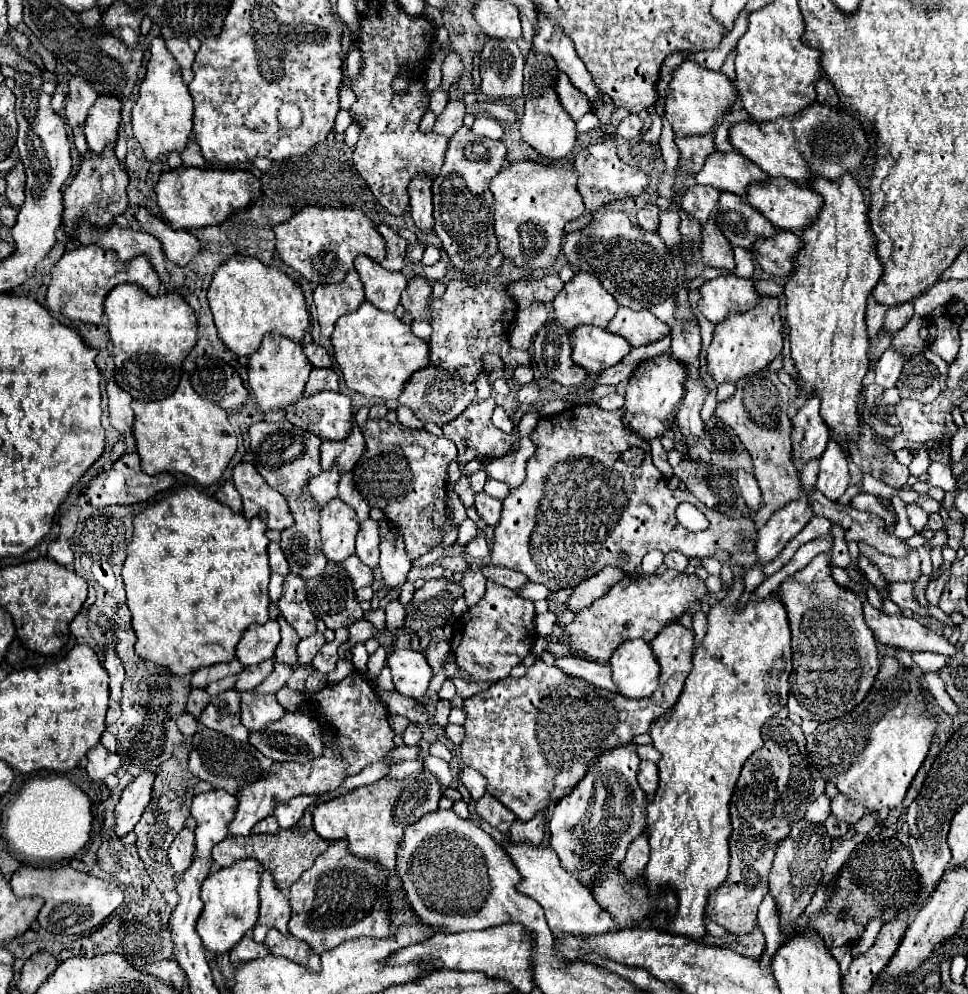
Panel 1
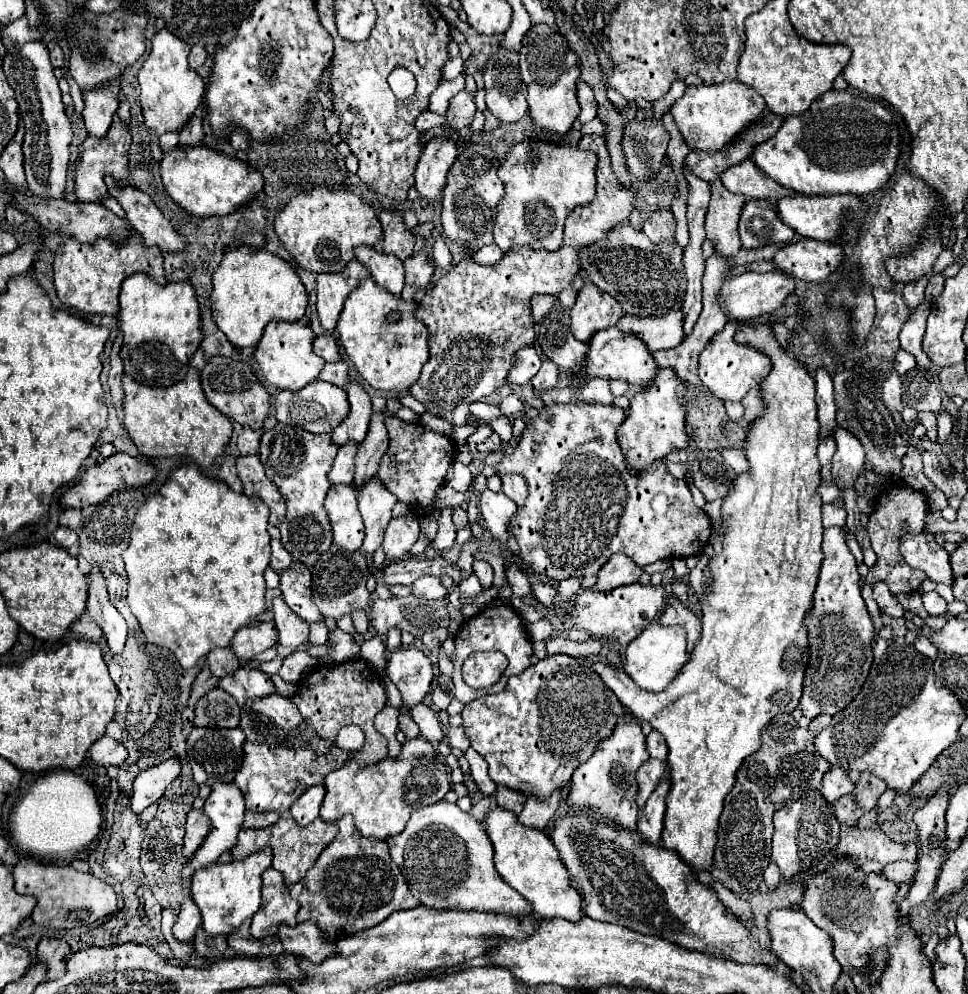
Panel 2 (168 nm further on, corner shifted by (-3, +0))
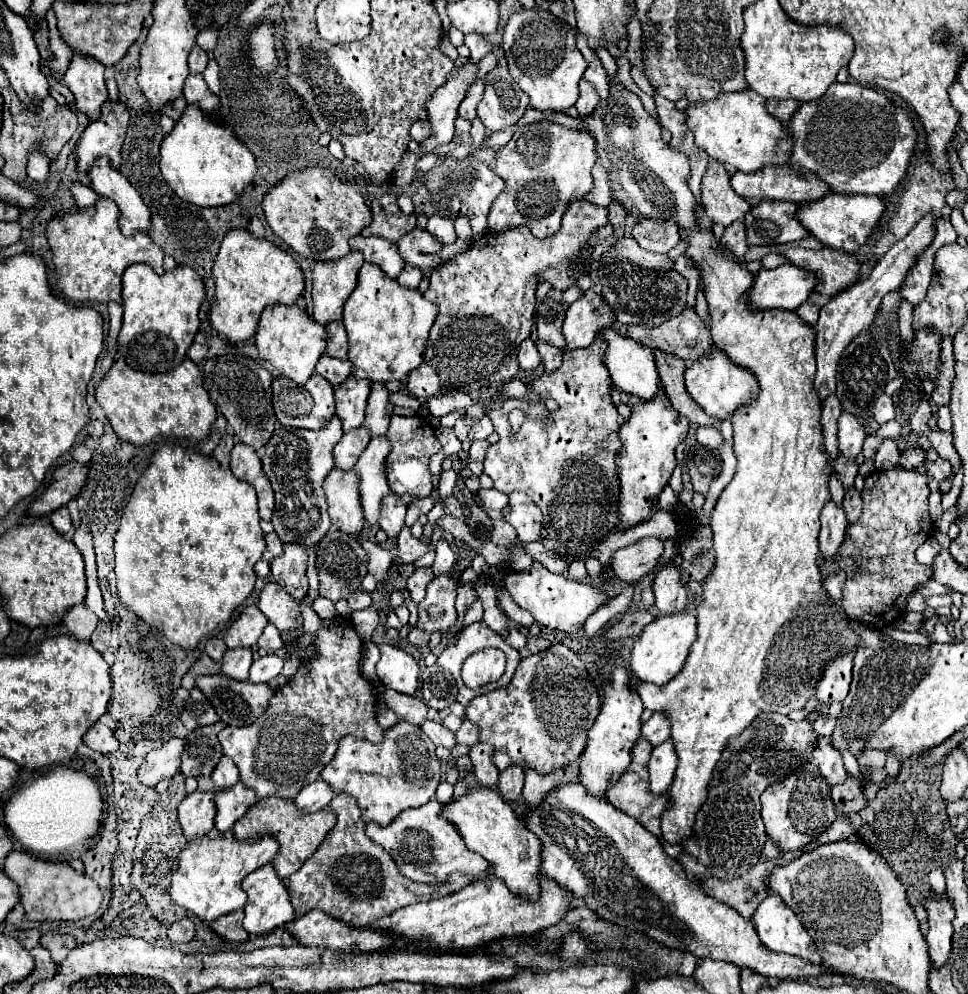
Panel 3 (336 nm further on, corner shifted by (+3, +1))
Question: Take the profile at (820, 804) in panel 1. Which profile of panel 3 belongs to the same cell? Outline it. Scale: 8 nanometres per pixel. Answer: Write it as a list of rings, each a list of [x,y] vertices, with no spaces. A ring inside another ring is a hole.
[[[817,734],[817,748],[813,750],[813,760],[817,764],[817,768],[821,770],[821,774],[825,776],[825,780],[835,786],[837,782],[845,780],[845,766],[841,760],[841,752],[833,746],[833,738],[831,736],[819,736]]]

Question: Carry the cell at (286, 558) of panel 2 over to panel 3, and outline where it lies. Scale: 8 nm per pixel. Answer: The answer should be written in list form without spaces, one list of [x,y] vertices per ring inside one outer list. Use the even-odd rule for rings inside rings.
[[[271,532],[271,534],[265,534],[265,540],[267,540],[267,550],[263,552],[263,560],[271,560],[271,558],[279,556],[281,550],[283,550],[279,536],[275,532]]]

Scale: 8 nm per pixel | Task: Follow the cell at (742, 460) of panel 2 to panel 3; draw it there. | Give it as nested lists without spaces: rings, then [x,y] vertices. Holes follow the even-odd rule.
[[[699,426],[697,428],[697,442],[703,446],[709,446],[709,448],[719,448],[723,438],[715,426]]]

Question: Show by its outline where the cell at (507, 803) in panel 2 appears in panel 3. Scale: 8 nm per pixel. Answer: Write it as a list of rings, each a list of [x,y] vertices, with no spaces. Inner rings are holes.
[[[511,766],[511,768],[505,768],[501,772],[501,778],[499,778],[499,792],[503,796],[503,800],[507,802],[513,802],[521,796],[521,790],[523,790],[523,768],[517,768],[517,766]]]

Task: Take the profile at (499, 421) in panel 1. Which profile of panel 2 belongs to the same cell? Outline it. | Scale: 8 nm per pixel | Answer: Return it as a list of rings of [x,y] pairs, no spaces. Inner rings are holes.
[[[479,401],[479,403],[473,403],[473,405],[471,405],[471,415],[475,415],[477,419],[493,421],[493,419],[501,417],[501,409],[499,409],[497,405],[493,405],[493,403],[483,403],[483,401]]]

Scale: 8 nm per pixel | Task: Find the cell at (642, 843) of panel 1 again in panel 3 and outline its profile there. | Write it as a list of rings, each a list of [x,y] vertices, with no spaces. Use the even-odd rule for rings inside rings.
[[[669,738],[663,744],[655,746],[651,752],[649,774],[651,774],[651,790],[655,794],[669,790],[675,776],[675,768],[677,768],[677,754],[675,754],[673,740]]]

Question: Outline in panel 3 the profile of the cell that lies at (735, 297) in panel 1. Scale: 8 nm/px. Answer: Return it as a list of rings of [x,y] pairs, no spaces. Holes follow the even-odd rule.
[[[791,264],[773,270],[761,270],[751,288],[751,306],[761,310],[797,310],[811,296],[815,284],[815,274]]]

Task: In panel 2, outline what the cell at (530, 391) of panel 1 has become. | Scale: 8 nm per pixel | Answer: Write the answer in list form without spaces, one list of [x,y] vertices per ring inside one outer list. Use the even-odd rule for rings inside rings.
[[[543,359],[543,365],[541,365],[539,373],[531,379],[531,385],[539,393],[549,391],[557,385],[557,375],[559,375],[559,369],[555,369],[555,365],[549,359]]]

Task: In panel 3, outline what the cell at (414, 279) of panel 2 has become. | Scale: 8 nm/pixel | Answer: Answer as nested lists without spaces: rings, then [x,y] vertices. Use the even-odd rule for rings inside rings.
[[[415,228],[411,232],[407,232],[401,242],[397,242],[399,246],[399,254],[401,258],[421,270],[429,270],[433,266],[441,264],[441,242],[437,242],[437,238],[433,238],[427,230]]]

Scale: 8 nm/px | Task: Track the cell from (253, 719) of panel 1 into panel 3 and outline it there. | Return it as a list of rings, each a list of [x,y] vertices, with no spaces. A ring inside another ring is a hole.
[[[227,648],[223,654],[221,672],[233,680],[247,680],[251,666],[251,650],[249,648]]]

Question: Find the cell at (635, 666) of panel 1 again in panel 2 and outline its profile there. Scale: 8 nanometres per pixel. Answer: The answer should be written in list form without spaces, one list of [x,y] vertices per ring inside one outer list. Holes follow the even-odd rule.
[[[651,623],[651,627],[647,627],[627,645],[623,669],[639,689],[659,693],[675,679],[687,659],[689,657],[685,651],[685,631],[681,627],[663,627],[661,623]]]

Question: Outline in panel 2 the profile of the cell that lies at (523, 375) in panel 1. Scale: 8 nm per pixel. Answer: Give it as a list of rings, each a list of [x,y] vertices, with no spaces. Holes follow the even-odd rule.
[[[527,347],[527,349],[519,351],[517,363],[509,371],[509,383],[527,385],[535,377],[535,373],[539,371],[539,367],[541,367],[541,359],[539,359],[539,355],[533,347]]]

